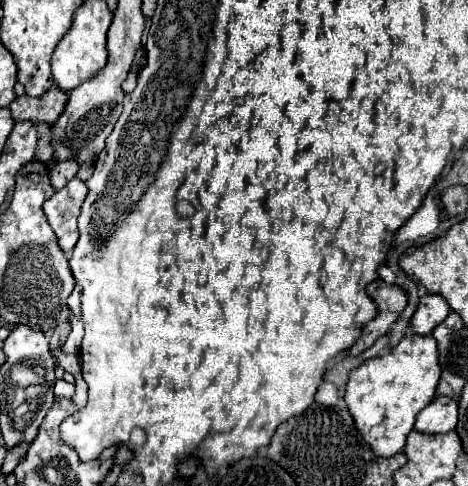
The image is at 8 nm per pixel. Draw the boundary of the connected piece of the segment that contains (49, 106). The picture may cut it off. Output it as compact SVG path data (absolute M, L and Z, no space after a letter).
M52 86L44 96L30 98L30 96L16 96L10 104L12 118L16 122L32 120L32 122L46 122L54 124L64 110L64 104L68 102L68 92L60 90L58 86Z

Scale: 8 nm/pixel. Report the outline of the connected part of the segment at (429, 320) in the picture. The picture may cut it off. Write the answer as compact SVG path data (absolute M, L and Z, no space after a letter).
M424 294L420 298L418 310L412 316L412 330L414 334L430 334L450 312L450 306L444 302L442 296Z

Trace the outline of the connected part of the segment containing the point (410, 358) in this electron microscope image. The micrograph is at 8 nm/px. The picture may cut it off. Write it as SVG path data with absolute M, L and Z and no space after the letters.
M406 336L386 356L370 358L350 372L344 402L366 444L380 458L398 454L410 434L416 414L434 398L440 380L436 340L432 336Z

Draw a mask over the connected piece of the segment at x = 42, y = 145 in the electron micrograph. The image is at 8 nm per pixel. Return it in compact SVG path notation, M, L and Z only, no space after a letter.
M48 128L40 138L38 138L38 148L36 148L36 158L40 162L50 162L54 158L54 148L50 146L52 138L52 128Z

